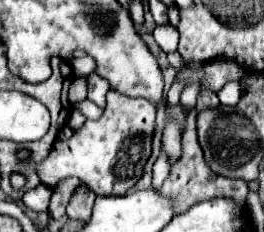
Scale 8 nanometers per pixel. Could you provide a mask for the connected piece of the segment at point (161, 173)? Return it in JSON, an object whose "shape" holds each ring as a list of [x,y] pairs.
{"shape":[[[162,150],[158,160],[154,162],[154,168],[152,168],[152,174],[154,174],[154,180],[152,180],[152,188],[162,188],[162,182],[170,176],[170,162],[168,162],[168,156],[166,152]]]}

